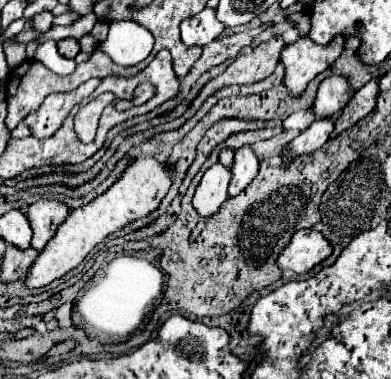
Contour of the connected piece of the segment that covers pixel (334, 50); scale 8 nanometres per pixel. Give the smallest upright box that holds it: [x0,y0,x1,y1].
[280,37,344,97]

